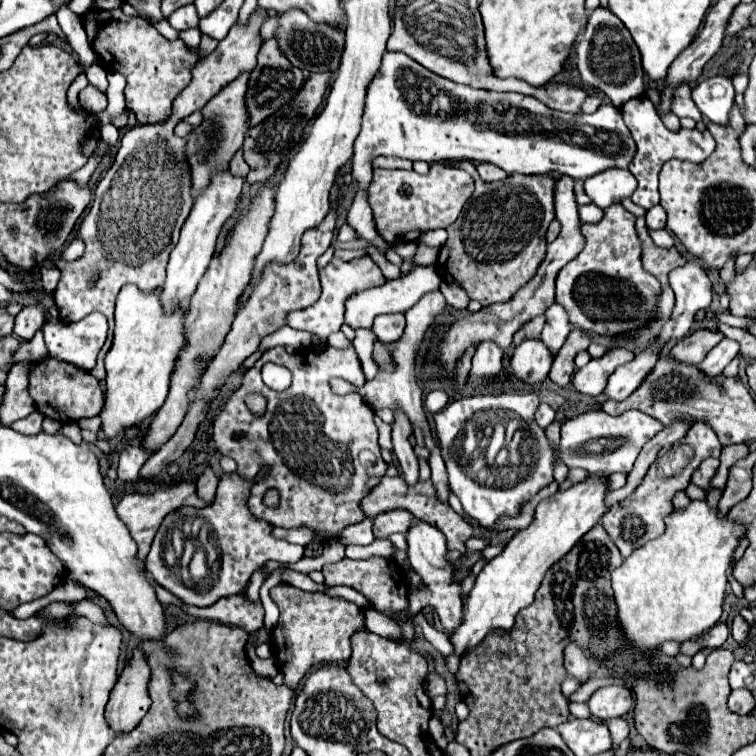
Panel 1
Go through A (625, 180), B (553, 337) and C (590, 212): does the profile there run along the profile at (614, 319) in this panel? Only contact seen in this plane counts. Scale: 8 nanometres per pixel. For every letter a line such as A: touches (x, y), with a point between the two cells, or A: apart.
A: touches (611, 205)
B: touches (566, 312)
C: touches (597, 222)

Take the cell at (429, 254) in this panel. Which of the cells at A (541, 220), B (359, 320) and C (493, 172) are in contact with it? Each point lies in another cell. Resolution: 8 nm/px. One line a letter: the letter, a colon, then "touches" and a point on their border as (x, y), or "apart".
A: touches (437, 257)
B: touches (416, 267)
C: apart

